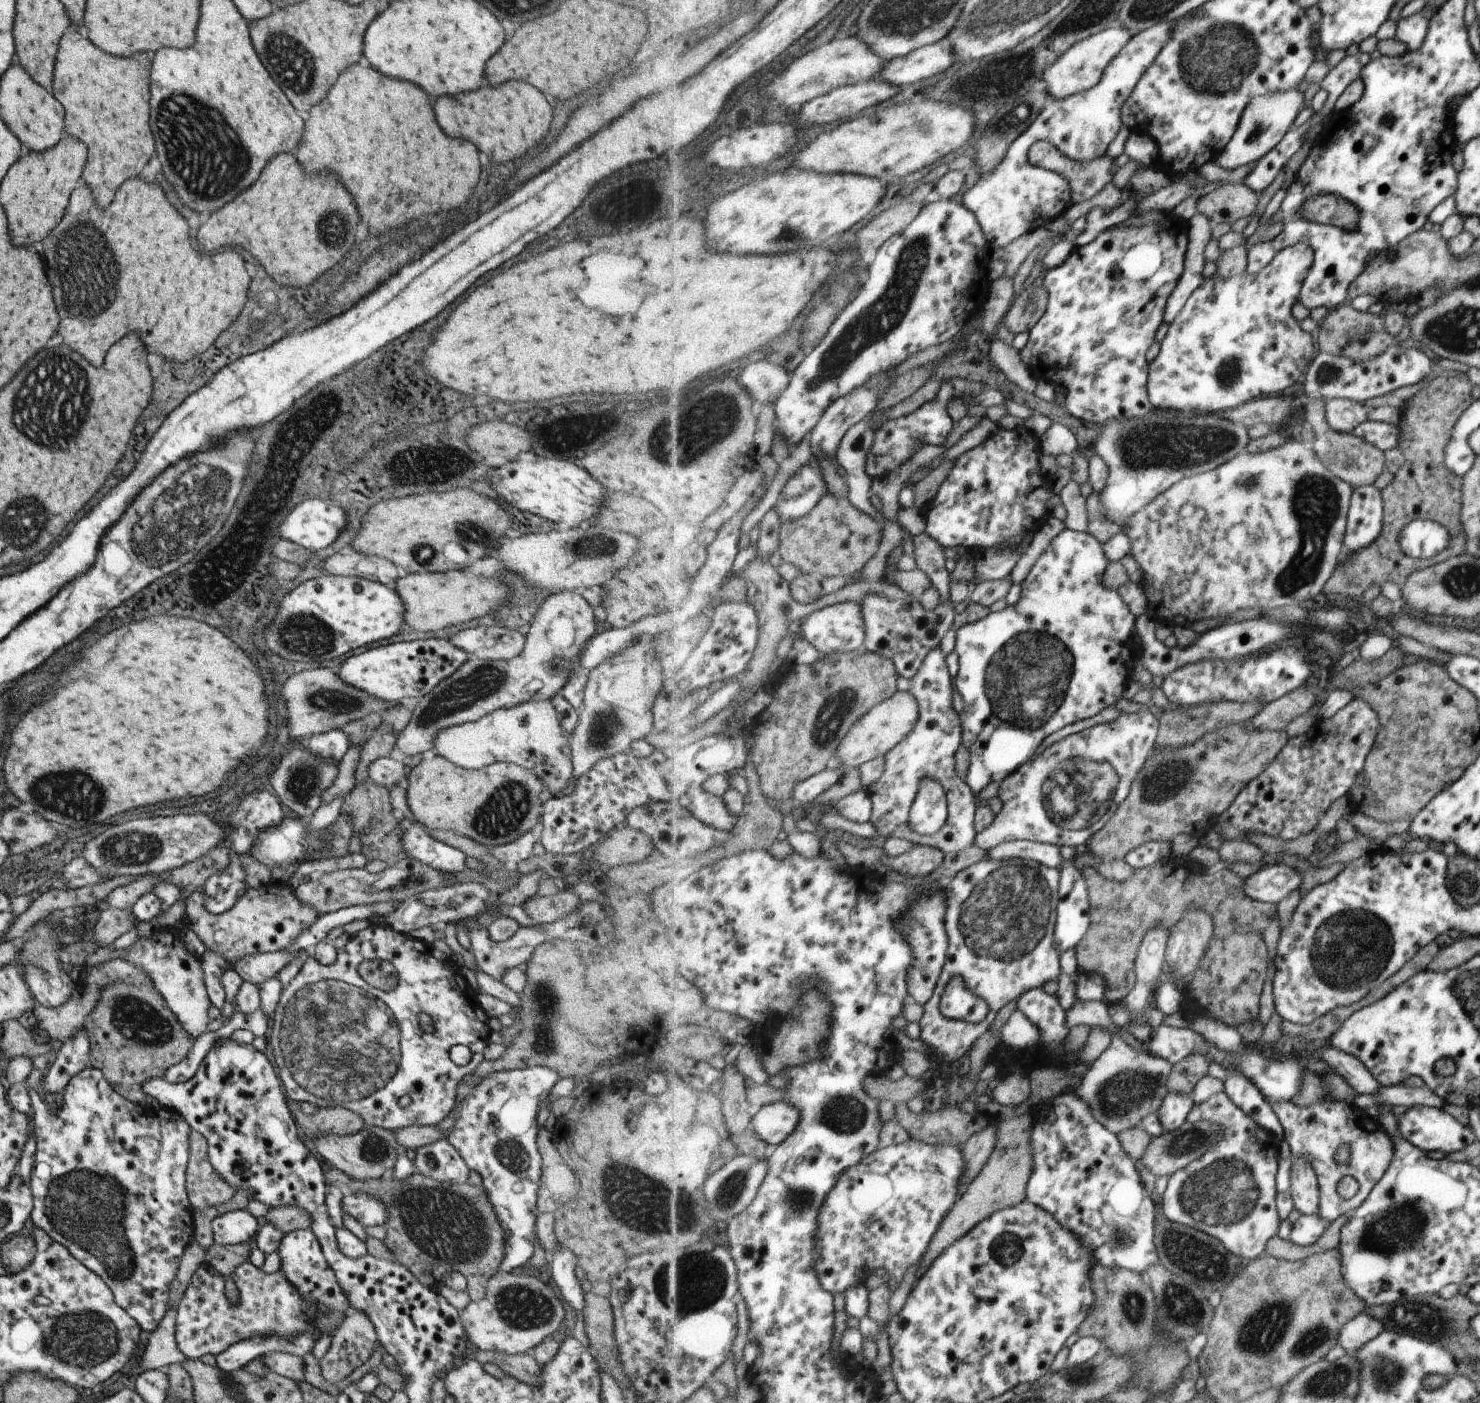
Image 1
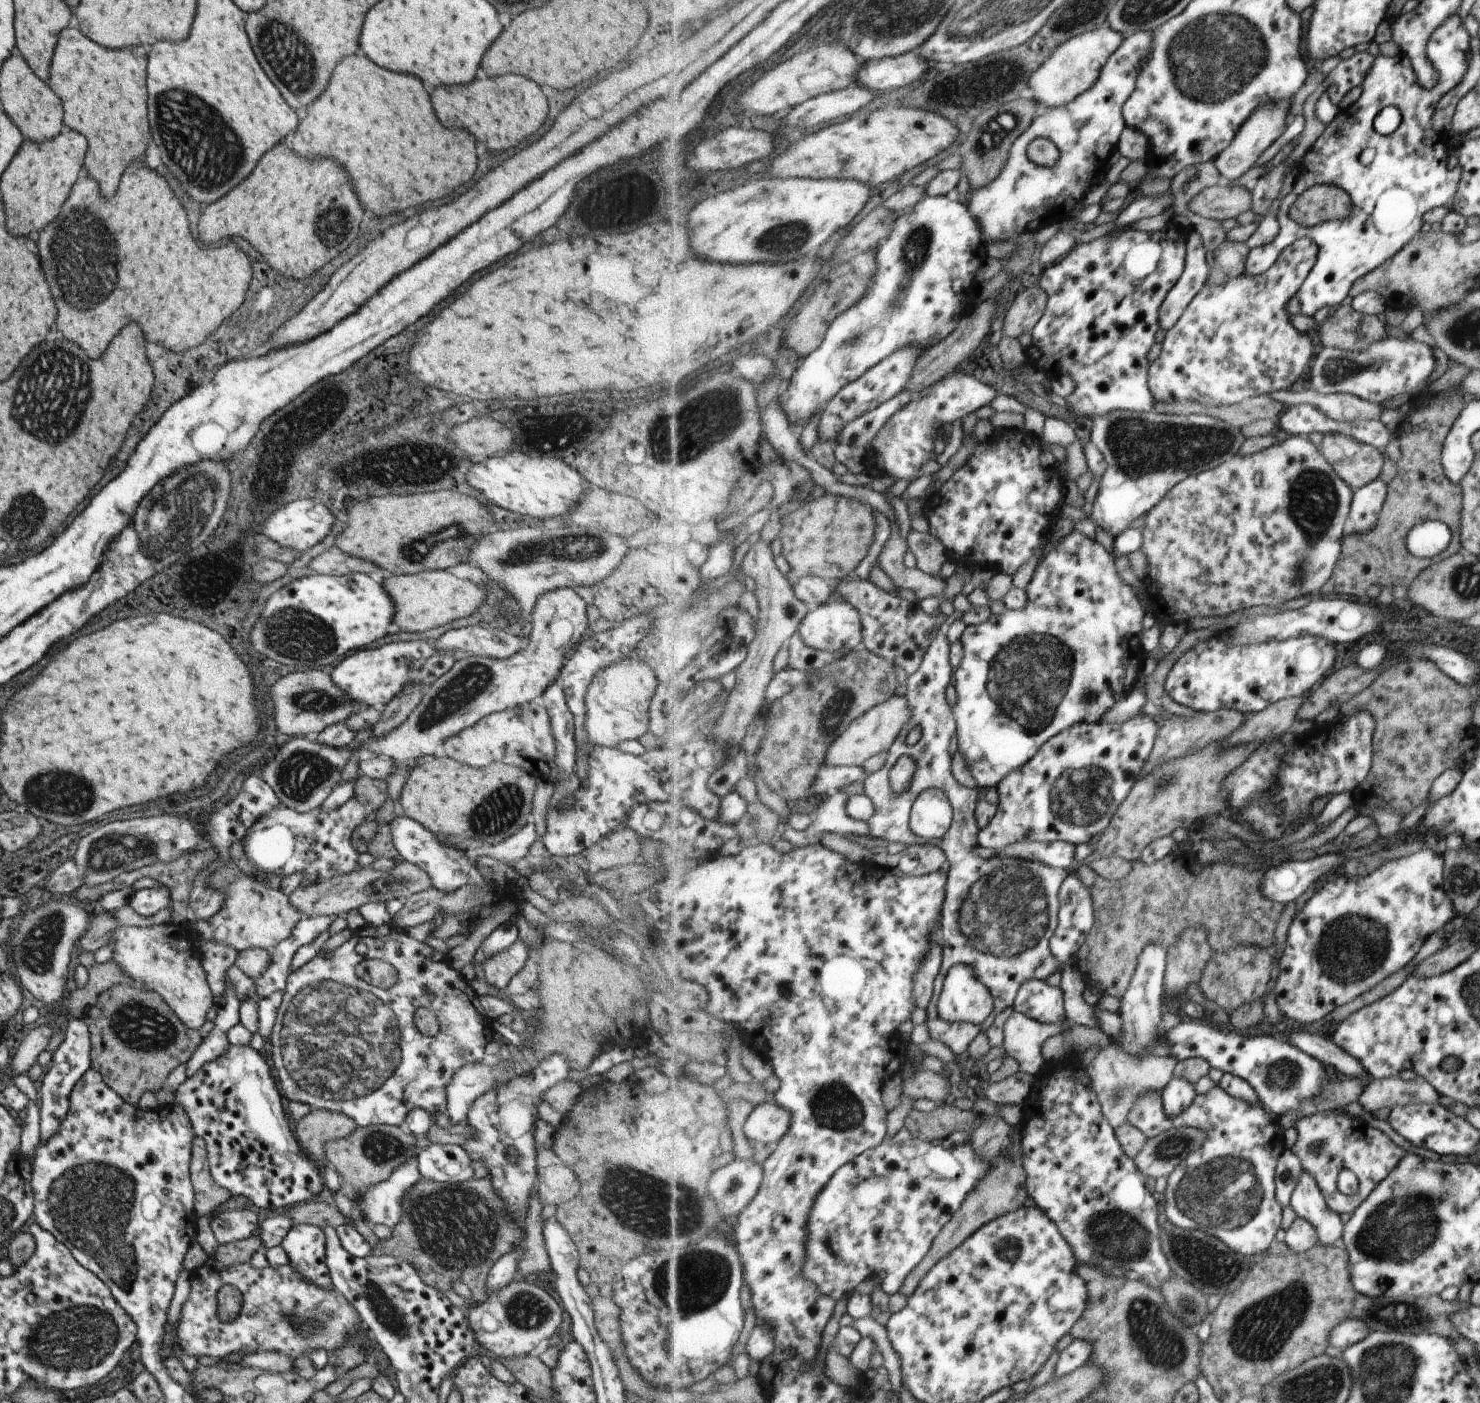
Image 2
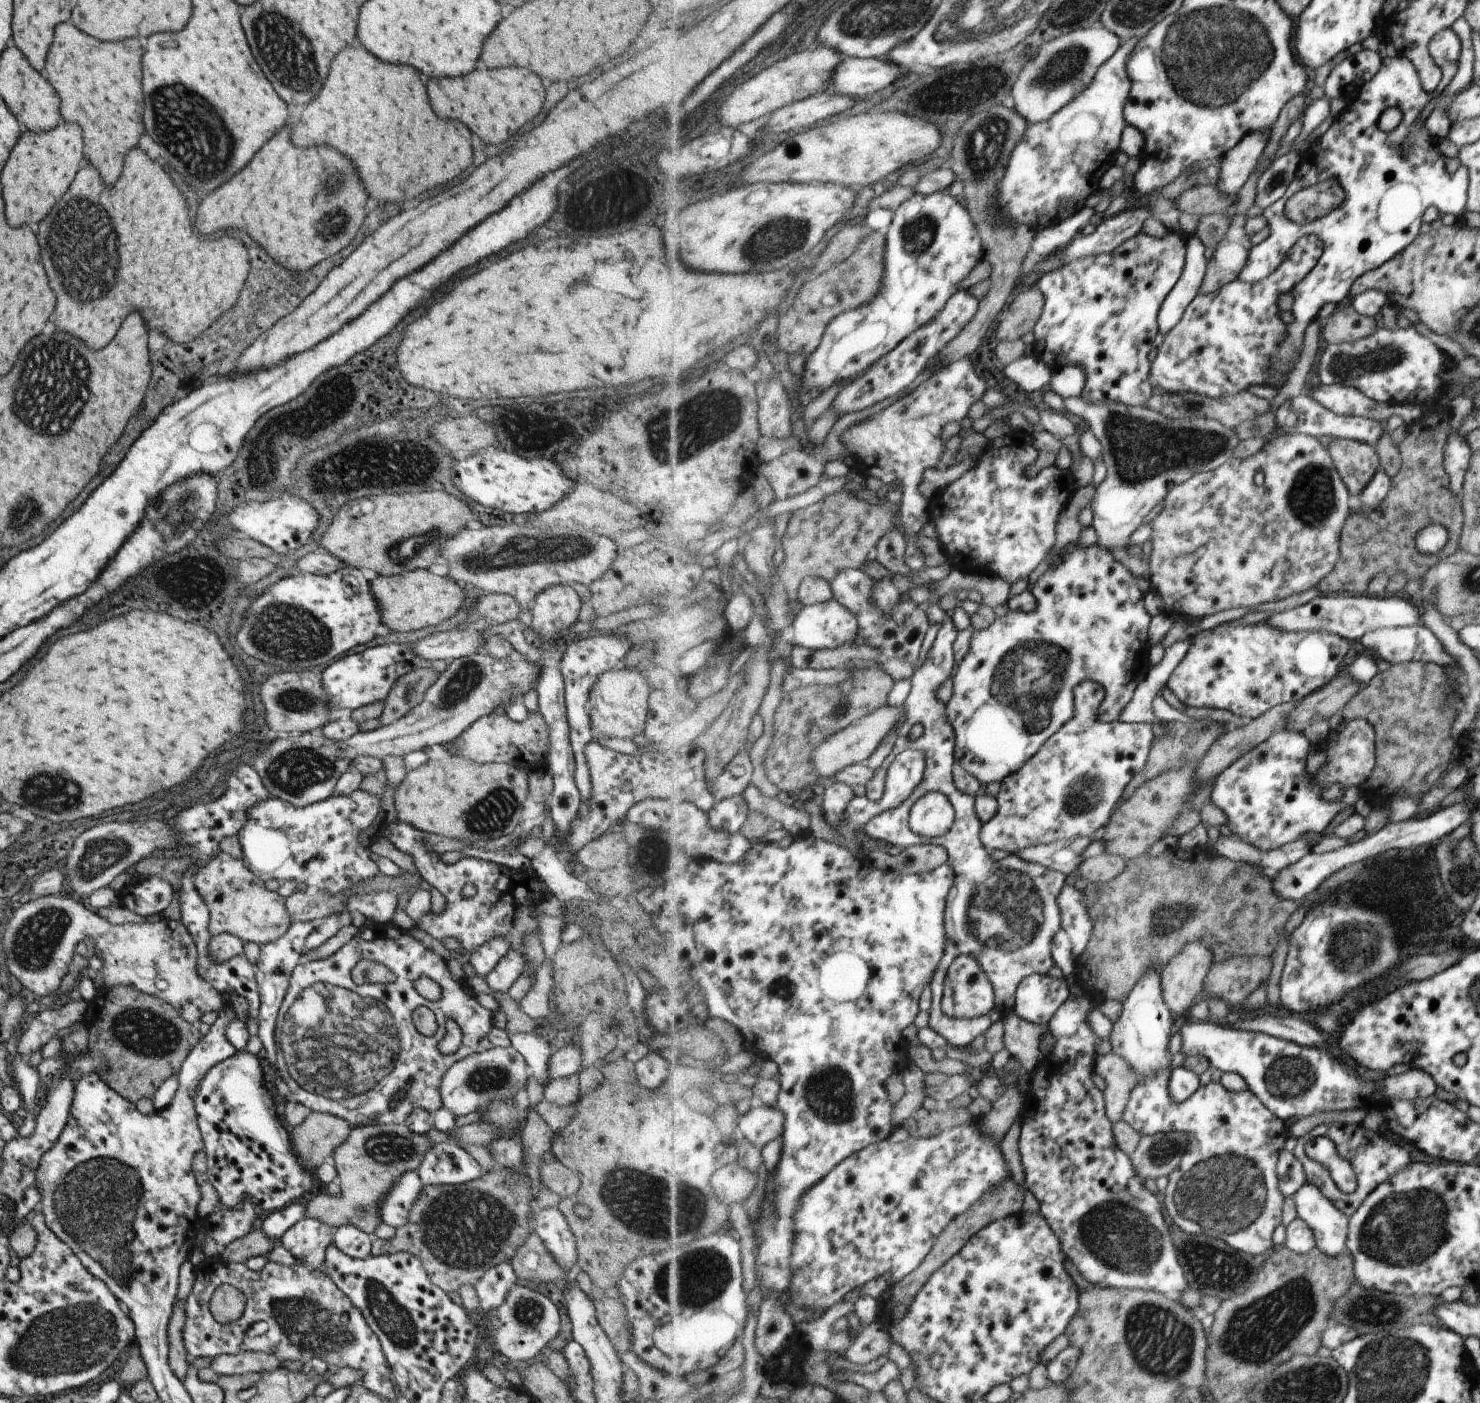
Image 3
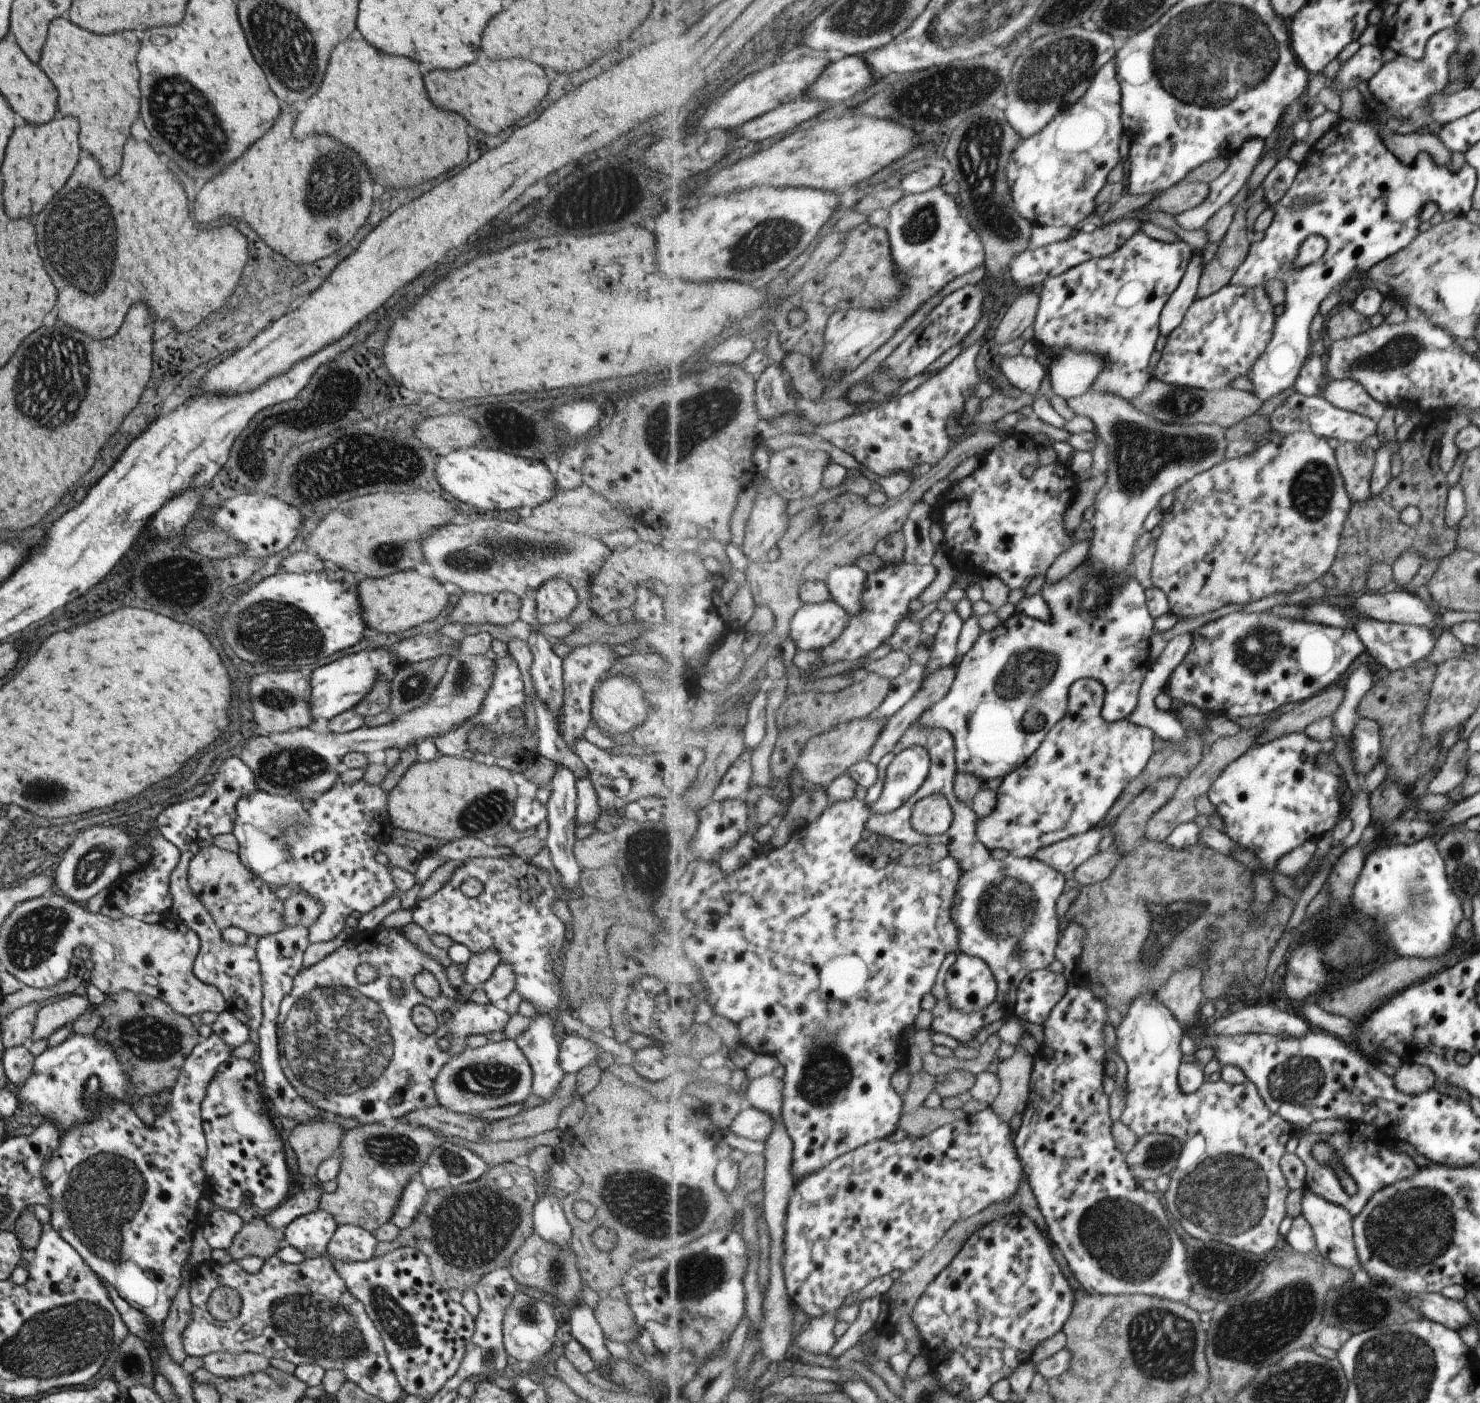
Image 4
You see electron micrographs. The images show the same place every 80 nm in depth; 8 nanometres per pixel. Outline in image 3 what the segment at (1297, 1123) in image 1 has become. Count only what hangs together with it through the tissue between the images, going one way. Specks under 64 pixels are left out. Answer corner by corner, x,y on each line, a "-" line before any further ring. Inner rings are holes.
1320,1124
1313,1127
1308,1133
1298,1138
1298,1145
1293,1152
1294,1156
1303,1164
1305,1178
1310,1183
1316,1184
1321,1192
1345,1215
1351,1216
1359,1208
1364,1198
1382,1182
1391,1180
1396,1173
1404,1169
1409,1163
1409,1153
1391,1140
1388,1140
1378,1131
1363,1129
1361,1124
-
1317,1137
1327,1137
1333,1140
1336,1153
1347,1160
1356,1176
1356,1189
1352,1193
1342,1193
1335,1187
1333,1177
1328,1166
1312,1158
1306,1153
1306,1144

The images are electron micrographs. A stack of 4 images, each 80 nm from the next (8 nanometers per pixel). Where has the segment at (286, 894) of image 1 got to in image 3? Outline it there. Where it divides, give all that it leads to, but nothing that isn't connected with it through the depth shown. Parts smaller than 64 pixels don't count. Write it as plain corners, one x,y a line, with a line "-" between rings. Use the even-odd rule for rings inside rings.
219,852
214,857
210,857
209,861
200,862
200,868
194,874
194,887
196,891
200,894
200,897
203,899
203,902
207,905
208,908
208,934
212,937
220,935
221,933
227,933
237,937
242,942
255,943
258,945
264,945
268,942
273,942
277,940
282,934
285,934
285,931
289,928
292,920
290,919
289,913
284,907
284,898
277,891
269,891
263,885
263,881
260,881
241,861
241,859
234,859
228,854

